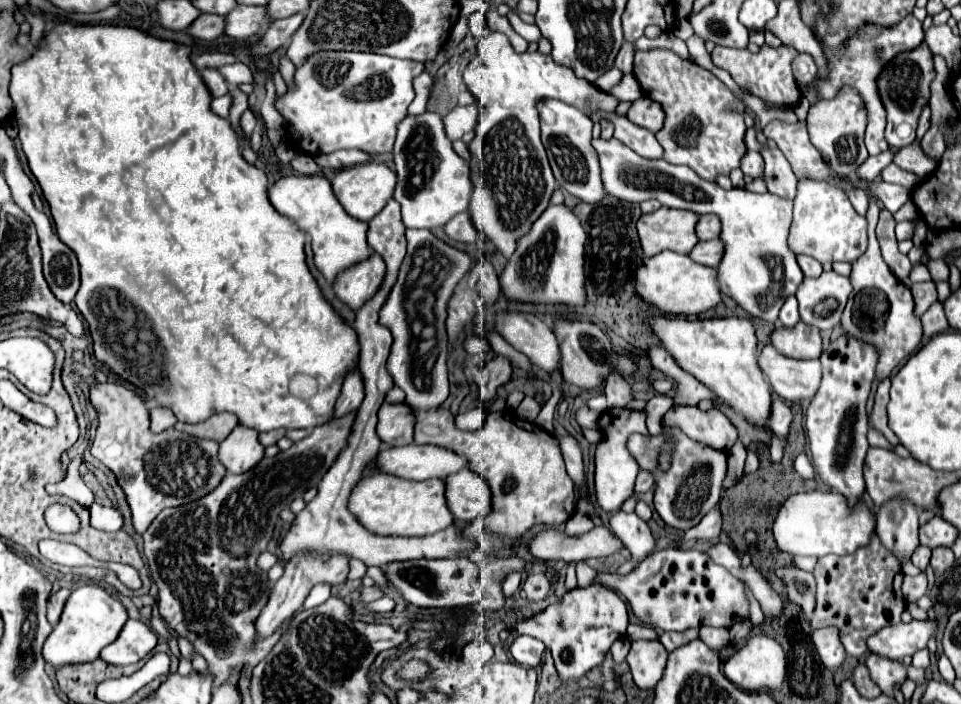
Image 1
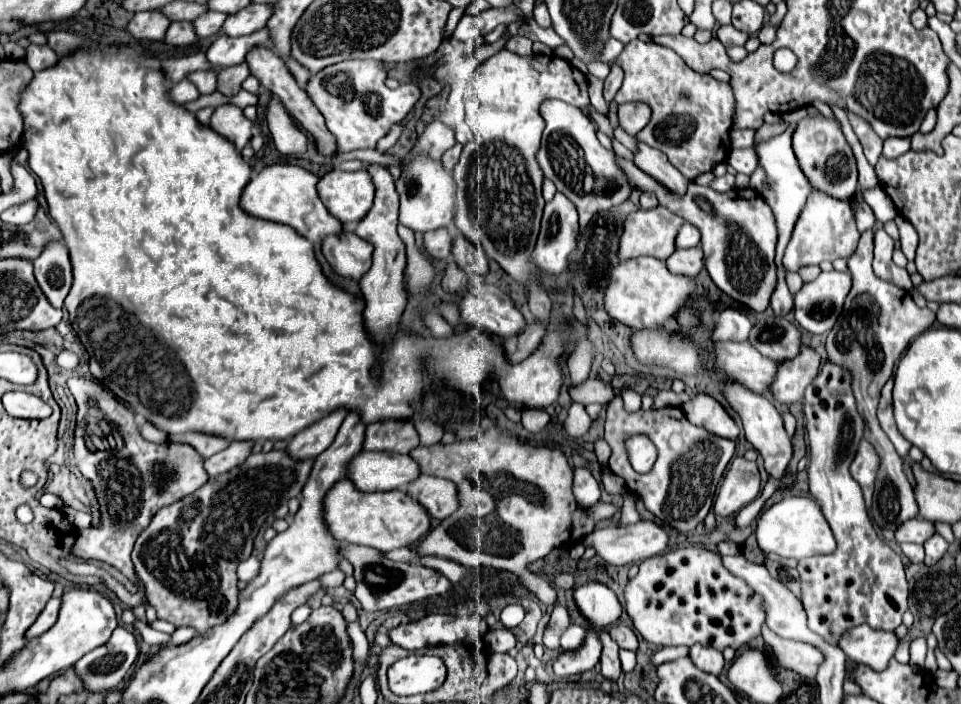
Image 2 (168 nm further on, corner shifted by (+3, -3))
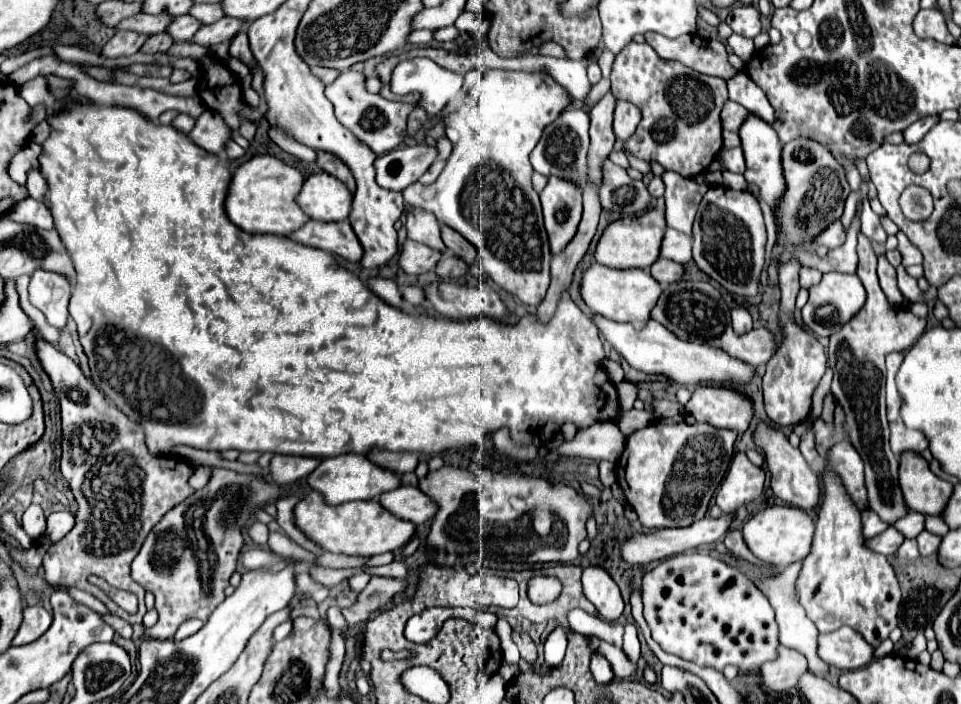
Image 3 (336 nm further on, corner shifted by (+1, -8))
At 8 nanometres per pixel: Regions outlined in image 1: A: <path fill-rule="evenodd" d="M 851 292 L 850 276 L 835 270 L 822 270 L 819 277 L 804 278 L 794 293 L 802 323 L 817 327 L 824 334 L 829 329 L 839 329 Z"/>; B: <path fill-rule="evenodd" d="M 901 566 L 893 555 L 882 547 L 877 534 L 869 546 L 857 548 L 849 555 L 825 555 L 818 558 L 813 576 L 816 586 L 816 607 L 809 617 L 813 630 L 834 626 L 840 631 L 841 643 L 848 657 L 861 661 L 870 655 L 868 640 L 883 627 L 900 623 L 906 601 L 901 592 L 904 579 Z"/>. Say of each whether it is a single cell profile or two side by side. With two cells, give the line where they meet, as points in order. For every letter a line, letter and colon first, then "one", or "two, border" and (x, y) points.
A: one
B: one

